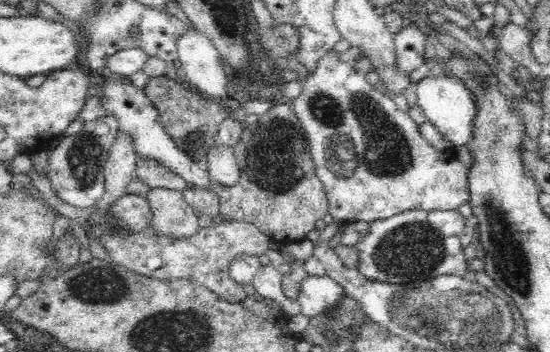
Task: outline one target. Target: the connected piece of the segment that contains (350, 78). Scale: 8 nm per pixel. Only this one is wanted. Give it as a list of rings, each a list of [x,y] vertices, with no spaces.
[[[330,50],[317,61],[317,66],[309,72],[306,80],[301,82],[299,95],[292,99],[292,108],[296,116],[298,116],[300,124],[304,126],[306,136],[308,136],[308,145],[310,146],[310,153],[312,153],[315,173],[318,179],[322,180],[322,184],[324,184],[324,189],[329,199],[329,213],[336,222],[367,221],[368,223],[373,223],[374,221],[384,221],[402,212],[416,211],[416,209],[421,209],[421,211],[455,211],[470,202],[468,168],[458,160],[453,148],[441,152],[432,147],[430,142],[426,141],[426,138],[422,136],[422,133],[418,130],[418,124],[410,118],[408,112],[400,110],[394,104],[392,98],[374,89],[371,80],[367,79],[362,73],[358,73],[351,62],[340,59],[338,51]]]

